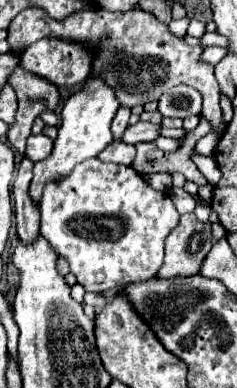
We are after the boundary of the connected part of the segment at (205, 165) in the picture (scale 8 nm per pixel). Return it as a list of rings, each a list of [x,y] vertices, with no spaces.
[[[192,149],[192,161],[194,161],[196,167],[200,169],[200,173],[206,175],[206,179],[208,179],[210,185],[216,185],[216,183],[220,181],[220,169],[218,169],[214,157],[200,155],[196,149]]]

